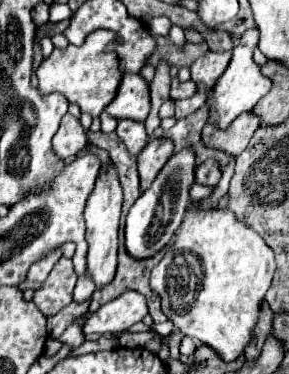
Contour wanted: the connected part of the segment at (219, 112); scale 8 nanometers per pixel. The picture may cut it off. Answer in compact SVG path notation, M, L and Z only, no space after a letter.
M247 29L243 33L243 37L233 47L233 57L231 57L229 67L217 79L217 83L211 87L213 97L211 97L211 103L207 105L209 107L209 121L215 123L215 127L219 127L219 129L229 127L241 113L251 111L257 105L257 101L261 97L265 97L265 93L269 93L269 89L271 89L271 81L261 75L259 65L253 61L253 49L257 47L257 41L259 41L259 31Z

